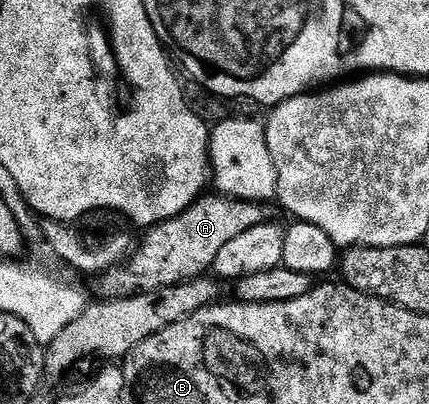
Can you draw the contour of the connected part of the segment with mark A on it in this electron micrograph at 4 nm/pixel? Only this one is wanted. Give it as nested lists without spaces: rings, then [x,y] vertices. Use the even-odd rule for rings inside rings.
[[[206,193],[192,203],[183,213],[171,217],[162,223],[156,223],[144,232],[145,241],[141,248],[134,250],[131,257],[120,265],[114,265],[107,271],[96,276],[98,296],[101,299],[126,299],[132,295],[151,293],[155,289],[167,289],[171,285],[186,283],[192,279],[200,279],[212,268],[215,257],[227,246],[234,237],[247,233],[247,229],[255,229],[255,225],[270,222],[271,215],[259,203],[248,203],[242,199],[226,199],[220,193]]]

